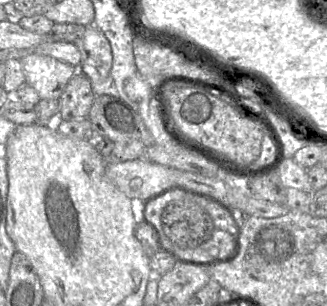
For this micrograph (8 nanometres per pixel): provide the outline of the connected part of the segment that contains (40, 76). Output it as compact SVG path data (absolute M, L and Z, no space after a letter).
M30 52L21 59L26 83L33 87L41 99L59 99L69 80L76 74L78 68L57 60L53 57Z

